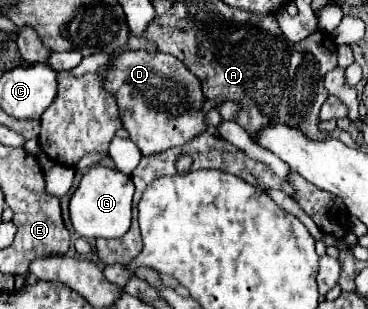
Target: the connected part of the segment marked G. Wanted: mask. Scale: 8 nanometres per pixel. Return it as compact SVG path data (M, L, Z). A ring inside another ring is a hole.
M92 166L80 180L70 200L70 220L82 238L120 238L128 232L132 220L132 178L120 170Z

